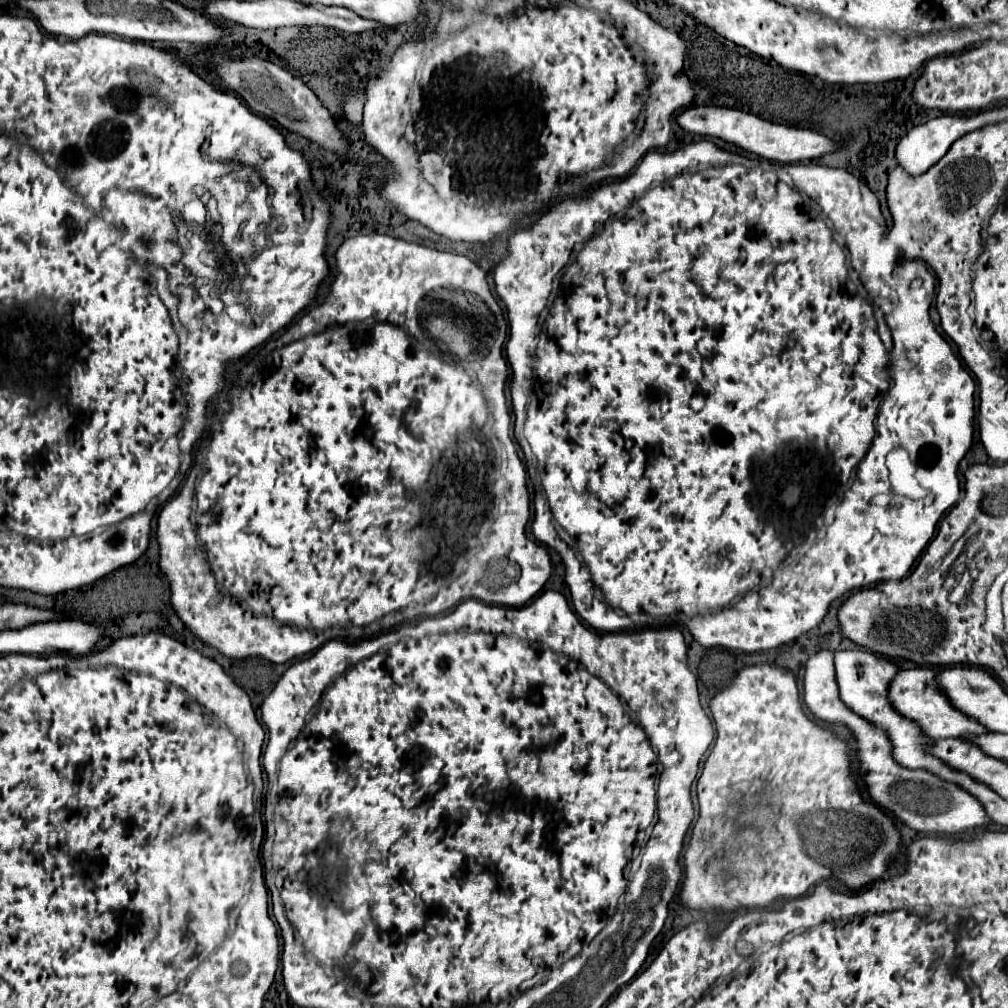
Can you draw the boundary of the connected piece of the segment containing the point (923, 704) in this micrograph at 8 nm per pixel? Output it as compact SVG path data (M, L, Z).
M912 668L912 670L900 670L890 686L888 686L888 702L890 706L904 718L916 722L922 732L930 738L962 738L966 734L984 734L988 732L980 724L974 724L974 720L968 720L962 712L956 712L944 694L938 692L934 684L934 670L930 668Z

